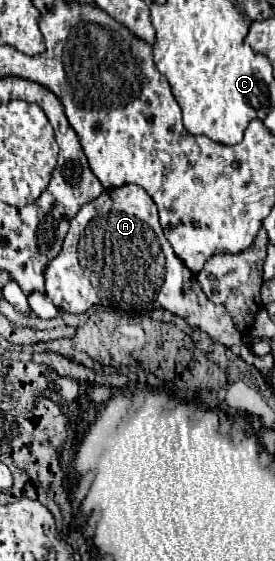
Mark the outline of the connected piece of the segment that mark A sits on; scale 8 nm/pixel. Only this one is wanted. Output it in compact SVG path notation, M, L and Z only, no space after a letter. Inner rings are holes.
M138 185L106 189L98 199L86 203L78 215L70 219L62 249L46 265L44 277L46 295L62 311L84 313L88 307L100 303L126 313L168 309L192 327L208 333L214 343L226 347L242 343L242 335L236 331L226 307L214 305L202 293L196 275L176 257L162 233L152 197ZM80 237L82 261L78 259Z

